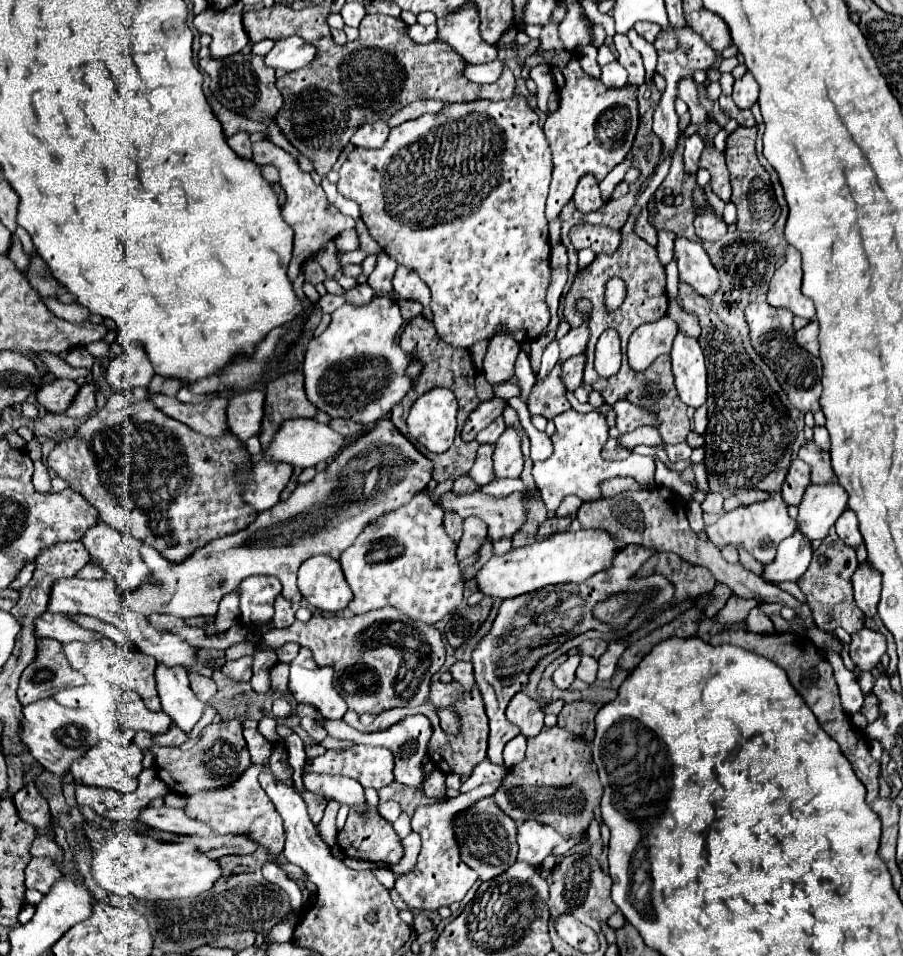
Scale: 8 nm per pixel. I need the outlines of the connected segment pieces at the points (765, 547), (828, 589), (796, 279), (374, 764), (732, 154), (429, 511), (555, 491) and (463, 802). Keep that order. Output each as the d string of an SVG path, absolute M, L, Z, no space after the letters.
M774 494L770 500L764 502L756 502L750 506L740 506L732 512L726 512L716 524L706 526L706 534L708 538L718 546L734 546L734 548L744 548L746 552L750 552L758 562L762 564L770 564L776 556L776 548L778 544L788 538L792 532L796 530L796 520L792 520L786 512L786 504L782 502L780 494Z
M832 528L830 534L814 550L814 558L812 558L808 570L798 580L798 586L806 594L806 600L810 604L810 610L812 610L812 616L814 616L814 622L818 628L822 628L826 632L834 632L840 626L848 634L854 634L864 628L864 612L854 604L852 586L850 586L850 578L852 578L856 566L858 566L856 550L852 546L848 546L846 542L842 542Z
M786 246L784 264L774 272L768 290L768 304L788 308L794 316L802 316L814 320L814 304L800 294L802 284L802 268L800 254L796 248Z
M350 746L344 752L328 750L314 760L308 760L302 768L302 774L338 774L358 780L364 788L376 788L390 784L394 780L392 774L394 758L386 748L372 746Z
M738 126L726 142L726 164L730 170L730 182L732 182L732 202L738 208L738 220L736 220L736 228L744 230L744 232L766 232L774 226L774 222L780 216L780 206L774 198L772 192L772 184L770 184L770 176L768 172L760 166L758 158L756 158L756 150L754 150L754 140L756 140L756 132L758 128L746 128L746 126Z
M416 494L406 506L382 514L342 552L342 572L354 592L348 610L364 614L394 606L418 622L434 624L442 620L462 604L464 582L454 556L456 542L442 530L442 508L426 494Z
M566 410L554 418L554 424L556 424L556 432L552 436L554 452L548 460L534 462L534 468L532 468L536 486L550 512L554 512L560 506L560 502L570 494L582 498L584 502L588 498L600 498L598 484L606 478L632 476L634 480L640 482L642 488L652 486L652 480L654 480L654 458L652 456L632 454L620 462L608 462L600 456L600 450L608 438L608 424L602 412L592 410L588 414L582 414L576 410Z
M492 782L486 786L474 788L466 794L460 794L456 798L448 798L444 802L416 808L416 812L412 816L412 830L420 834L422 850L420 850L416 866L408 874L400 874L394 884L394 890L398 892L398 896L404 900L404 904L412 912L414 910L418 910L418 912L438 910L440 906L450 906L454 902L460 902L466 896L466 892L472 888L478 874L472 868L468 868L466 864L462 864L462 860L460 860L460 852L454 842L452 820L454 820L454 814L458 814L458 810L464 810L466 806L474 804L478 798L492 796L498 790L498 786L500 786L500 782Z

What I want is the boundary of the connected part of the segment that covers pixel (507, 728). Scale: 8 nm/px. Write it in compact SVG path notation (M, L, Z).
M628 544L616 554L614 564L610 570L602 574L594 574L594 578L588 578L582 584L562 584L562 586L546 586L544 590L536 590L530 594L520 594L518 598L506 598L500 606L500 612L494 620L494 626L488 636L480 640L472 654L472 664L474 664L474 676L478 690L484 698L484 708L486 716L490 720L490 740L488 740L488 758L498 764L502 762L502 750L508 740L520 734L518 726L510 724L504 716L504 710L510 702L510 698L522 690L522 686L528 680L528 672L532 666L546 654L550 654L556 646L552 644L562 644L566 638L598 628L600 632L608 632L608 626L598 622L592 616L592 608L596 602L608 598L610 594L616 592L642 592L656 588L658 596L651 604L645 604L642 611L648 608L660 608L662 604L668 602L674 596L674 586L660 574L650 574L646 578L636 578L636 570L652 556L656 554L652 548L646 546L636 546Z

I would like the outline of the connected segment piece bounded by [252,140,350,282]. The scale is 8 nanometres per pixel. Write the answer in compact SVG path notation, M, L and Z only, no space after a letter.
M260 140L252 144L254 150L254 162L260 166L276 166L280 172L280 186L286 192L286 204L282 206L282 218L292 226L294 230L294 256L292 262L288 266L288 278L290 282L294 282L300 276L300 266L316 256L332 238L336 238L342 230L346 230L350 226L350 218L344 214L328 214L326 206L328 206L328 198L322 190L322 186L316 186L310 178L308 172L302 172L298 168L298 164L290 158L288 152L284 152L282 148L278 148L276 144L272 144L270 140Z

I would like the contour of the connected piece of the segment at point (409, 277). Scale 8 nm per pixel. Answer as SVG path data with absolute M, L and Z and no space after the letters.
M398 266L394 274L394 290L404 300L414 300L420 302L422 306L430 304L430 288L418 278L418 274L404 266Z

